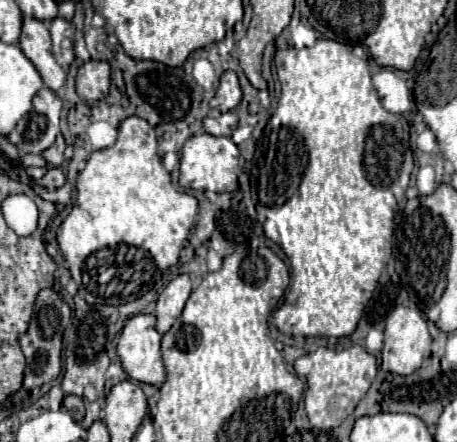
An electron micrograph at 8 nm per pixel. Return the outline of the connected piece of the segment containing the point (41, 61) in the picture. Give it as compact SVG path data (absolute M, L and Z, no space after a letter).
M23 17L21 37L19 37L21 51L29 57L29 61L35 65L35 69L41 73L43 83L57 91L63 87L63 69L59 63L55 63L55 57L51 53L51 39L47 23L37 21L33 17Z

